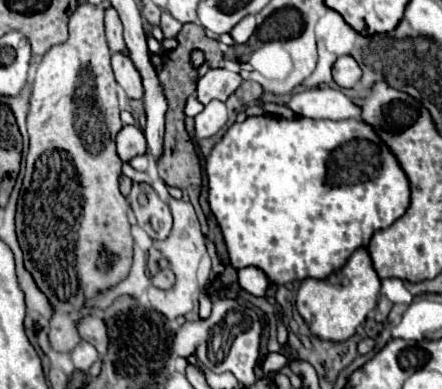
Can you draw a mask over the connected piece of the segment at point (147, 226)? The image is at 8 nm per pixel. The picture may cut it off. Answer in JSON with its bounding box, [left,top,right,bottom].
[129,183,171,241]

